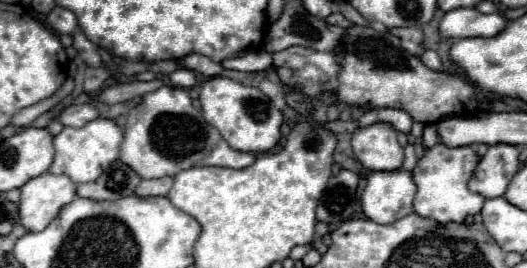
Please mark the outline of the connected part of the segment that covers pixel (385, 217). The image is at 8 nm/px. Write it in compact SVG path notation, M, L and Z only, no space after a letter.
M406 170L372 172L362 194L364 216L378 224L392 224L412 212L416 186Z

